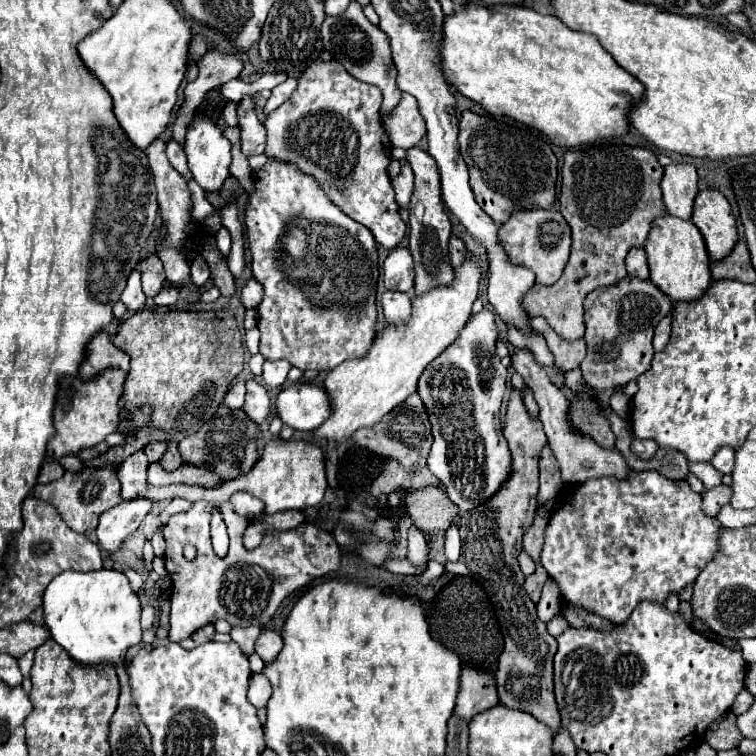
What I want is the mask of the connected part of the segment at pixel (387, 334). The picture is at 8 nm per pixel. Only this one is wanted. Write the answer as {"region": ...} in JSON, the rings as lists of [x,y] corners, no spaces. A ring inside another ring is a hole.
{"region":[[[471,256],[455,268],[455,282],[451,286],[413,298],[411,320],[403,326],[387,326],[375,336],[371,352],[357,360],[347,360],[325,376],[325,392],[331,402],[331,416],[313,430],[313,442],[347,442],[355,430],[371,428],[395,406],[417,392],[417,382],[423,370],[443,354],[459,336],[471,316],[473,302],[479,294],[481,268]]]}

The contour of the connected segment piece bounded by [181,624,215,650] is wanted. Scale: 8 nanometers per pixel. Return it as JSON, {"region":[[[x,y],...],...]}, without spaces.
{"region":[[[207,624],[207,626],[203,626],[203,630],[197,630],[191,638],[187,638],[187,642],[181,642],[181,646],[185,650],[193,650],[195,646],[201,646],[205,642],[211,642],[213,636],[215,636],[215,626],[213,624]]]}

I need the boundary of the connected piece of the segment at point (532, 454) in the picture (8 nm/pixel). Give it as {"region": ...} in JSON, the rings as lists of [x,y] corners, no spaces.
{"region":[[[513,388],[509,396],[503,434],[511,452],[509,478],[503,482],[497,494],[483,502],[483,506],[475,506],[461,518],[461,558],[453,564],[453,574],[469,574],[477,580],[483,580],[485,590],[495,606],[505,640],[497,670],[497,690],[501,704],[531,714],[541,724],[551,728],[553,734],[557,734],[561,728],[561,718],[553,696],[553,656],[557,650],[557,640],[547,632],[547,624],[539,620],[535,604],[523,590],[525,576],[517,564],[523,534],[531,526],[537,508],[535,496],[539,490],[539,456],[547,446],[547,436],[539,418],[529,414],[517,388]]]}

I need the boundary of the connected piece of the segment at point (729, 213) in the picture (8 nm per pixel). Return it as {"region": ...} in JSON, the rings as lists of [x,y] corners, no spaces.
{"region":[[[713,188],[701,190],[695,198],[691,222],[699,228],[711,262],[727,258],[737,244],[737,220],[727,198]]]}

